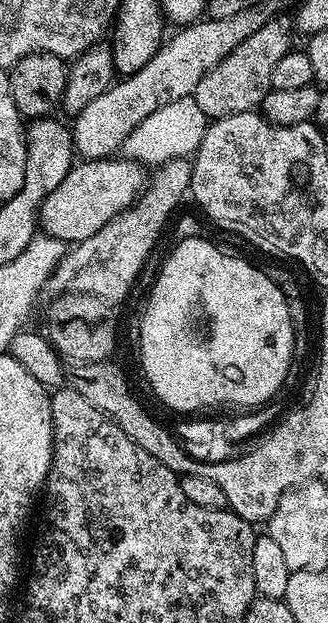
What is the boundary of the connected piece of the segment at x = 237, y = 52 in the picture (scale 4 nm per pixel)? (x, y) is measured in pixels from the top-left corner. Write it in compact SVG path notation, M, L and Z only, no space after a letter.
M286 16L271 18L256 32L252 32L252 36L244 40L244 44L236 44L236 48L232 48L232 52L224 56L224 60L220 60L220 64L216 64L216 68L212 68L212 72L208 72L204 80L200 80L200 84L196 84L192 97L196 100L196 104L200 104L200 112L204 112L207 119L236 116L240 112L257 111L261 107L264 96L271 90L272 71L275 70L276 63L292 48L290 26L292 30L291 19L289 22Z

